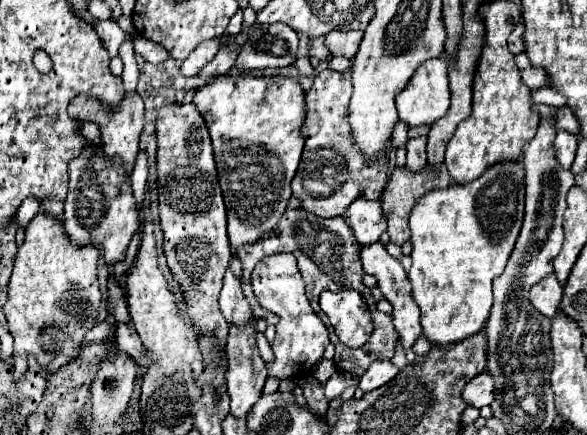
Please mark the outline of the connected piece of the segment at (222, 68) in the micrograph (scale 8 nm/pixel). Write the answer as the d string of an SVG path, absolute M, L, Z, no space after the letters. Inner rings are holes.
M225 46L217 52L217 56L197 74L201 80L207 80L207 78L215 78L215 76L221 76L221 74L227 74L233 66L235 66L235 58L239 54L239 46Z

